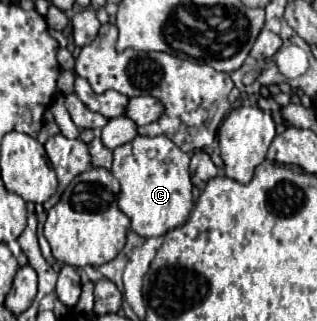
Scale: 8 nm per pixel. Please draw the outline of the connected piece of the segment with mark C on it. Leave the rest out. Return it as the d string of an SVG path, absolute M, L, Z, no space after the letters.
M135 136L131 142L121 144L113 150L113 176L121 184L119 192L119 208L123 214L129 216L131 220L131 230L137 232L143 238L153 238L153 236L163 236L169 230L185 224L193 210L193 184L189 176L189 154L177 148L167 136Z

